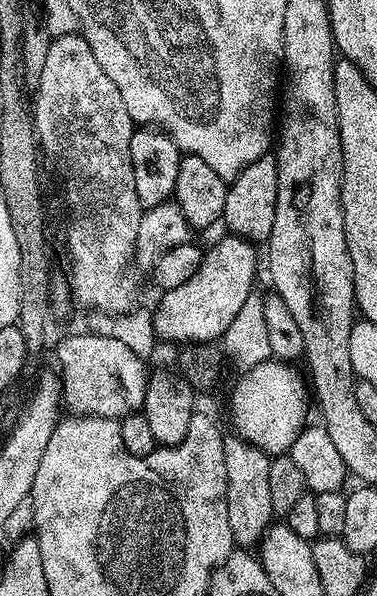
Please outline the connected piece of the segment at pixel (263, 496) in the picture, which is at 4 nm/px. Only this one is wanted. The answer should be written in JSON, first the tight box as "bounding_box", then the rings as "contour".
{"bounding_box":[223,433,275,549],"contour":[[[234,433],[227,434],[223,443],[224,465],[228,469],[228,526],[232,528],[232,537],[239,548],[254,549],[261,544],[263,535],[275,518],[268,489],[271,456]]]}

